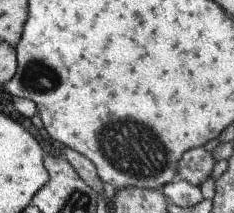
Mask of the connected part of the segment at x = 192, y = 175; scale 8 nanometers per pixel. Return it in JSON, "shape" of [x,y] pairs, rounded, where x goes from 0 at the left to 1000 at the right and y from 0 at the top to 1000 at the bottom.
{"shape":[[[833,690],[799,709],[756,770],[756,831],[855,878],[902,831],[927,756],[910,714],[868,690]]]}

